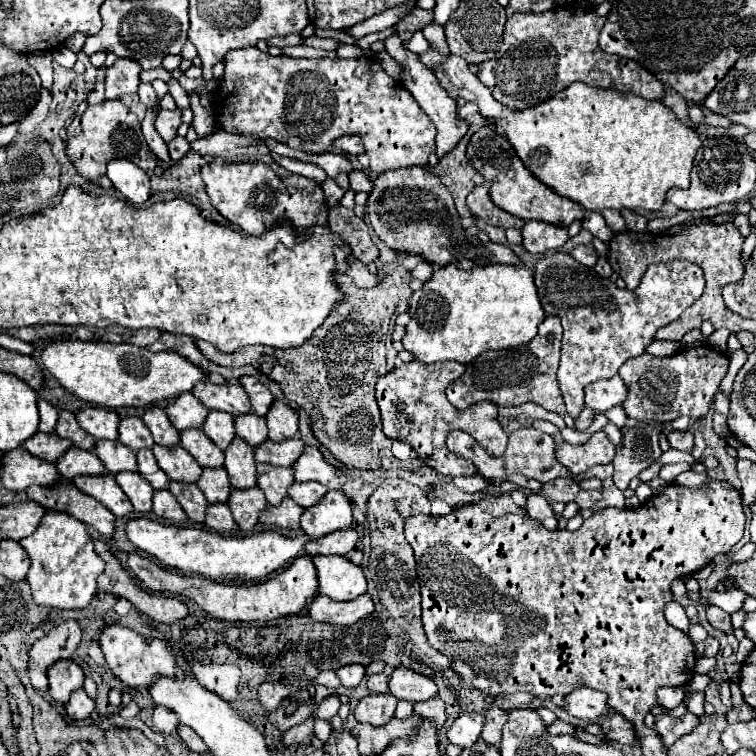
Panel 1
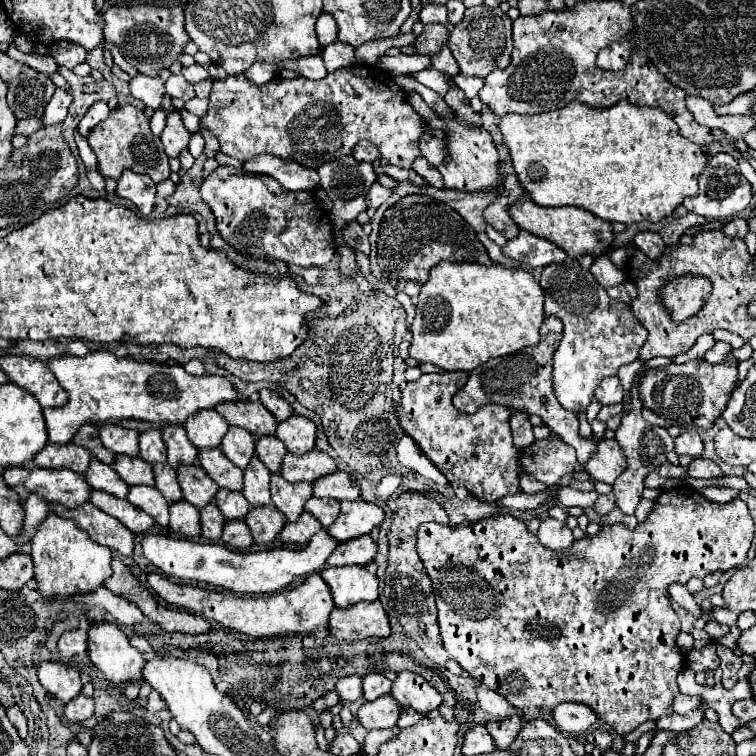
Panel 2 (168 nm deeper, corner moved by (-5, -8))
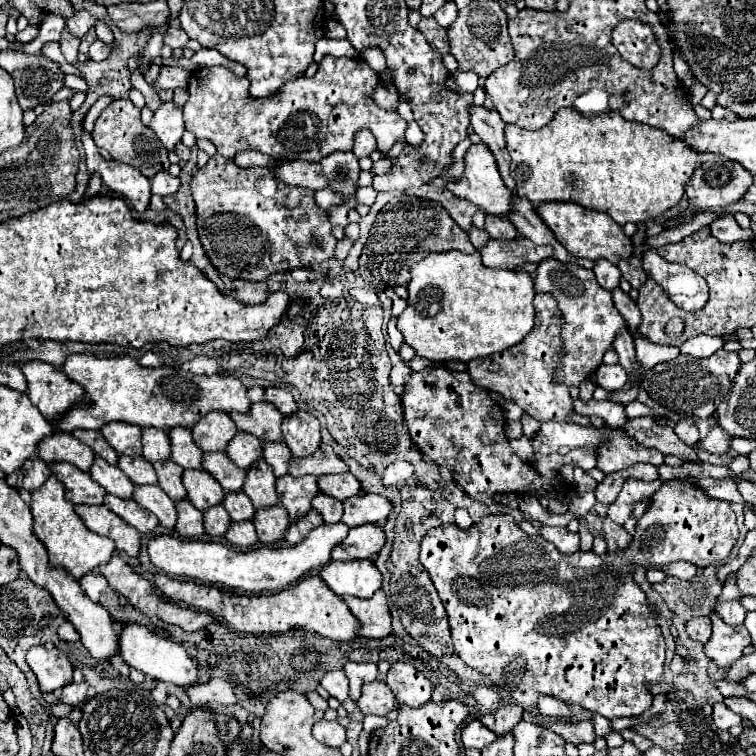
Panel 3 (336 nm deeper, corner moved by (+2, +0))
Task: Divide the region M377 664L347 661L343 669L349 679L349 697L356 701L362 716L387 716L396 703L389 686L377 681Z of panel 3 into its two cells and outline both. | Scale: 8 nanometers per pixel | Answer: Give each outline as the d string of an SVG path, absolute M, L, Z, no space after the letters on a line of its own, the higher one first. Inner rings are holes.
M347 661L343 669L345 675L349 679L349 697L357 701L361 696L362 687L368 682L374 682L378 677L377 664L367 662L358 663L354 661Z
M368 682L362 687L361 696L356 701L356 707L361 711L362 716L373 714L373 716L387 716L395 705L396 699L384 682Z

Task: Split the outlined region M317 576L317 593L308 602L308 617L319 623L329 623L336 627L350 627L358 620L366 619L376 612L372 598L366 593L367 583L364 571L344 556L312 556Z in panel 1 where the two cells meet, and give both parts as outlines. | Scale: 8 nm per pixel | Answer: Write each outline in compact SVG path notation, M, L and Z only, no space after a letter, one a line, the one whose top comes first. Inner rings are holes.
M312 556L317 576L316 595L333 601L348 602L366 594L367 583L364 571L344 556Z
M367 593L348 602L333 601L326 596L316 595L308 602L307 610L308 617L313 621L336 627L350 627L376 612L372 598Z

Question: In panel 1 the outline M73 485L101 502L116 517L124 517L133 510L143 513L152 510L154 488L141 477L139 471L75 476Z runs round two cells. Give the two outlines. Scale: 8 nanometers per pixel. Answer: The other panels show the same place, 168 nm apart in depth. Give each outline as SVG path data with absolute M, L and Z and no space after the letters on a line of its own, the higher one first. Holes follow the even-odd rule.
M139 471L119 472L115 475L115 481L131 501L134 510L143 513L152 510L154 488L147 483L147 480L141 477Z
M115 475L75 476L73 485L84 494L92 496L95 501L101 502L116 517L124 517L134 510L125 492L116 484Z

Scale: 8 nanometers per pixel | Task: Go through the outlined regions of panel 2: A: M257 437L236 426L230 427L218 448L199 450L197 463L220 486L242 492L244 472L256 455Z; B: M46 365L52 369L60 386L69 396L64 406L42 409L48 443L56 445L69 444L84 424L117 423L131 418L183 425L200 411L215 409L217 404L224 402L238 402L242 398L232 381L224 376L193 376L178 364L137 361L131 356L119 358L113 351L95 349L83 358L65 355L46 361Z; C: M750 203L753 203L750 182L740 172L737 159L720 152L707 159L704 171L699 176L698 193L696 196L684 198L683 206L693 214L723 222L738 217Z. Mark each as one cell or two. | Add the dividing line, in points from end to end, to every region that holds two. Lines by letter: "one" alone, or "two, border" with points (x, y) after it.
A: two, border (219, 446), (219, 449), (242, 470)
B: one
C: one

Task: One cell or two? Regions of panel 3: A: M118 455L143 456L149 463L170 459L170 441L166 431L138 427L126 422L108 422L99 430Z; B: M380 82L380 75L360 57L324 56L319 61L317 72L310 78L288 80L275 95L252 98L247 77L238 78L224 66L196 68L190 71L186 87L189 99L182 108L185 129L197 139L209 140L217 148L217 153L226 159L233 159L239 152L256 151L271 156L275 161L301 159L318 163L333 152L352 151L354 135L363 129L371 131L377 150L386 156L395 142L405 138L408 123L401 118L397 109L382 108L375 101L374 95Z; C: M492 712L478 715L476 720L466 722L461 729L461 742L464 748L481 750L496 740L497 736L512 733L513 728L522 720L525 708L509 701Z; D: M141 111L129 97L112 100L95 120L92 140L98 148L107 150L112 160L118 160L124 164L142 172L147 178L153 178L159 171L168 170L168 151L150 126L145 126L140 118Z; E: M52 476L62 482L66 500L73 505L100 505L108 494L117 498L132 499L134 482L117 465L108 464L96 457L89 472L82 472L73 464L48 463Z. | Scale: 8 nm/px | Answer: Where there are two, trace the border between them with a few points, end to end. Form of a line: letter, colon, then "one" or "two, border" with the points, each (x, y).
A: two, border (142, 427), (140, 436), (142, 454)
B: one
C: two, border (477, 719), (487, 728), (497, 735)
D: one
E: two, border (88, 472), (90, 477), (108, 492)

